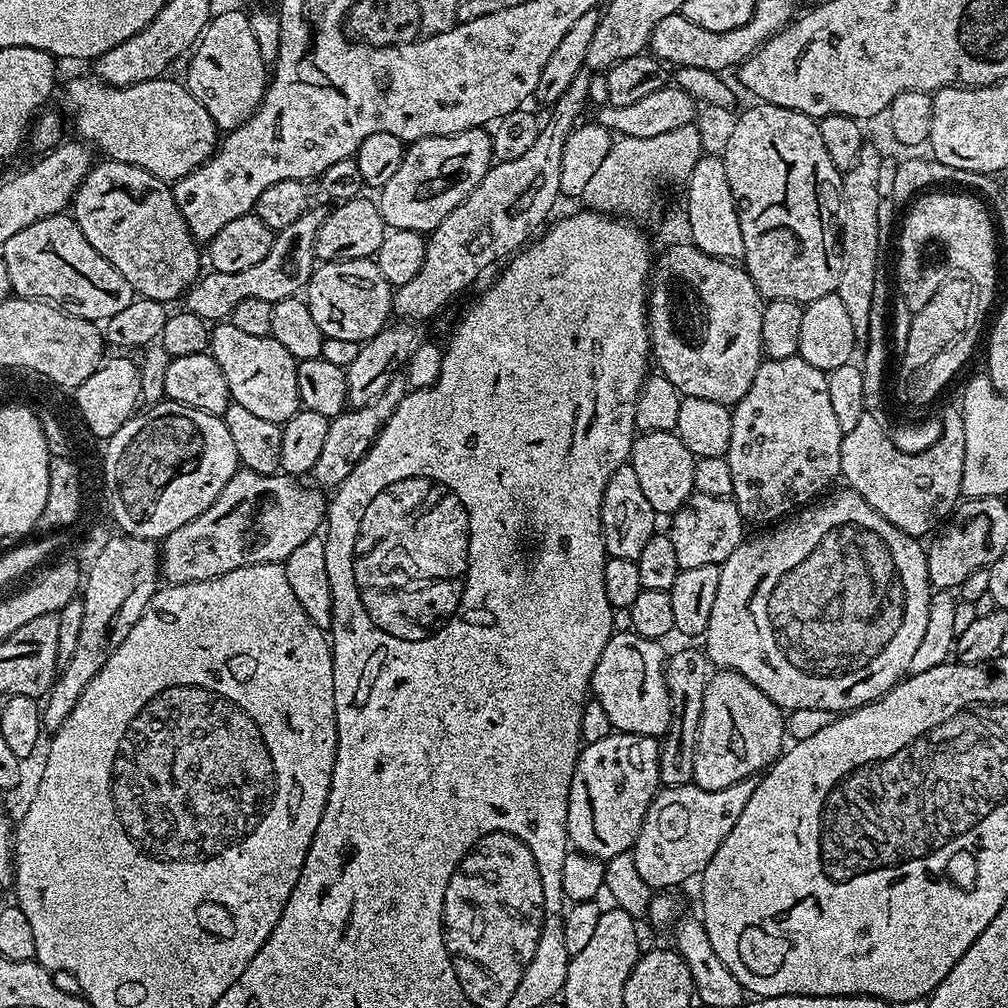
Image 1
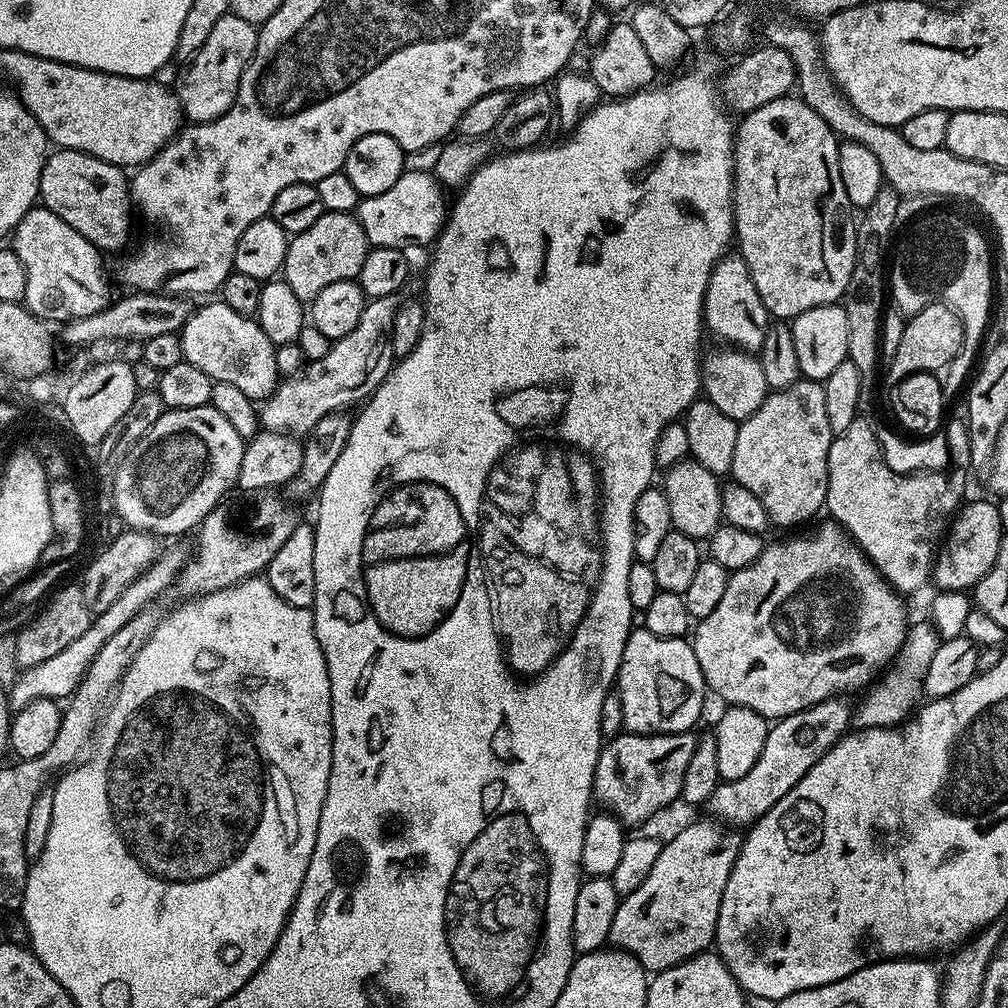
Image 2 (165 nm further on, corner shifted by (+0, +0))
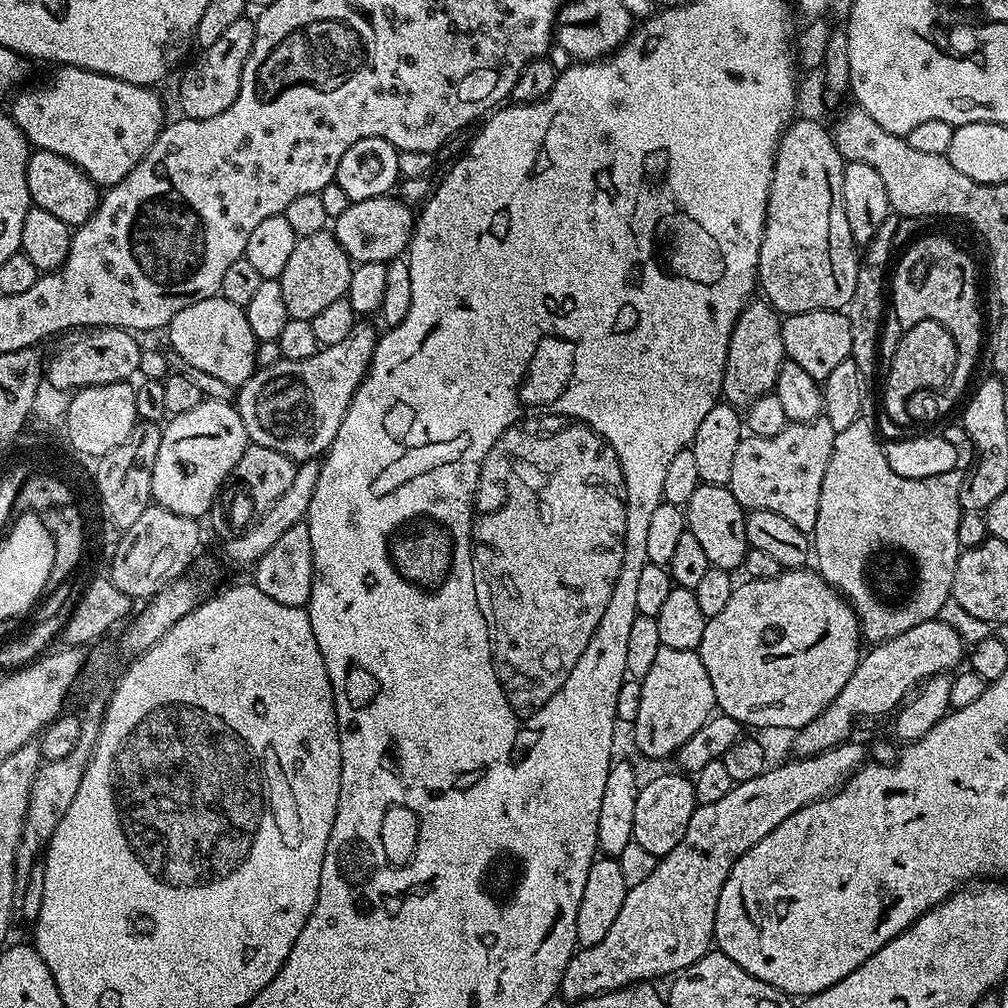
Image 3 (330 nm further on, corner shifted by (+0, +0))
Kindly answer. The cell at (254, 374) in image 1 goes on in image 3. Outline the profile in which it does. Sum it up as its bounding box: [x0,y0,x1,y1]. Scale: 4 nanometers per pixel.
[166,294,258,386]

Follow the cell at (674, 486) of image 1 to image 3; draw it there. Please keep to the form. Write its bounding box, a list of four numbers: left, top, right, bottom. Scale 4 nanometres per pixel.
[686,482,749,573]

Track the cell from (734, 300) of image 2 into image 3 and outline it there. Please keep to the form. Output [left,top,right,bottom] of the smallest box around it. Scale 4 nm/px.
[722,298,786,410]

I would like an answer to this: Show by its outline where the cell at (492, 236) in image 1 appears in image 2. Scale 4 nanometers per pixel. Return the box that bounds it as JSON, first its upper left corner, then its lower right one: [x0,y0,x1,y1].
[259,296,397,434]

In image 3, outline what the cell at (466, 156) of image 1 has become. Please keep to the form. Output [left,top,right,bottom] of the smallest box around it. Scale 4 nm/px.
[334,194,414,265]

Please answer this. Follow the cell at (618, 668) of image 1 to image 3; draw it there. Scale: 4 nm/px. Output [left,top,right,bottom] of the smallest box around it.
[634,646,716,760]

